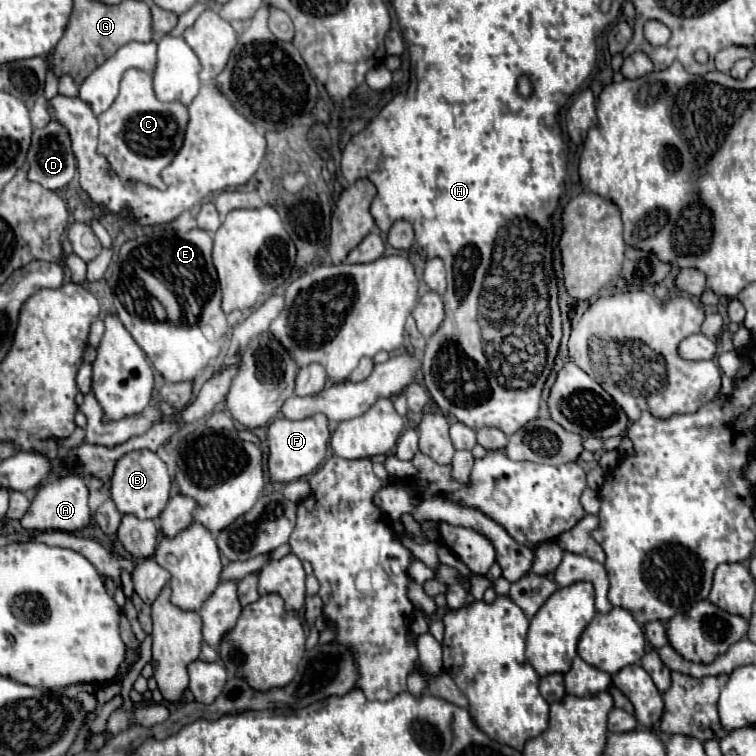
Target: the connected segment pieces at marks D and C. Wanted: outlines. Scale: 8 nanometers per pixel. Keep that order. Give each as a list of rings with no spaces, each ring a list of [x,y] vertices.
[[[50,119],[50,123],[42,129],[34,129],[26,161],[28,161],[28,179],[30,181],[40,183],[48,191],[64,189],[76,173],[76,157],[74,157],[72,147],[70,147],[68,129],[56,119]]]
[[[130,69],[120,81],[120,93],[116,101],[98,117],[98,121],[98,153],[106,155],[118,175],[122,175],[122,179],[126,181],[142,181],[154,187],[162,187],[160,171],[174,159],[176,151],[182,147],[188,109],[178,101],[158,101],[152,89],[152,75],[146,71]]]

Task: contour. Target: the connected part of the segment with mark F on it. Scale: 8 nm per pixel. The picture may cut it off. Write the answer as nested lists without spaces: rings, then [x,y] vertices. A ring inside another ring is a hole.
[[[314,415],[302,421],[290,421],[278,417],[268,427],[268,473],[272,483],[290,483],[298,481],[304,475],[310,475],[322,465],[330,441],[328,419],[324,415]]]

